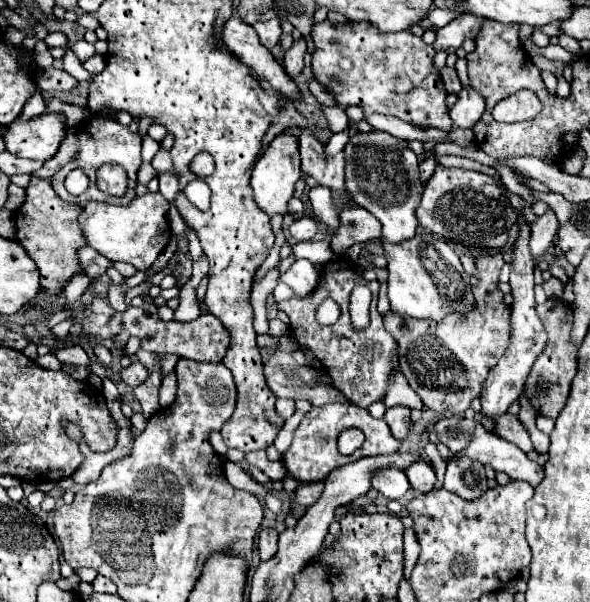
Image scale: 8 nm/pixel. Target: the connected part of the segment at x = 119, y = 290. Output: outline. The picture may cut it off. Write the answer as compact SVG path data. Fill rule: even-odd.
M137 271L133 277L125 279L125 281L119 283L119 285L109 283L109 285L107 285L107 299L109 299L111 307L117 309L117 311L123 311L123 309L127 307L127 305L125 305L125 295L127 295L127 291L129 291L131 287L139 285L143 279L147 279L147 273L149 273L149 271Z

